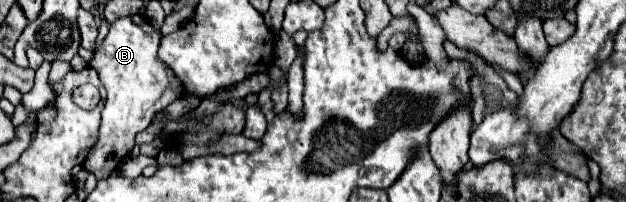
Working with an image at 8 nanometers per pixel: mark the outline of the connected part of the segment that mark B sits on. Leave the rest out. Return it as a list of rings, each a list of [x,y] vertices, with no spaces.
[[[119,18],[109,26],[109,34],[99,46],[91,66],[99,72],[99,78],[107,90],[107,100],[101,110],[99,136],[91,152],[87,154],[83,168],[103,180],[119,170],[123,160],[135,146],[135,136],[143,132],[153,118],[165,110],[173,100],[185,98],[183,82],[157,60],[161,32],[147,22],[133,22],[133,18]]]

